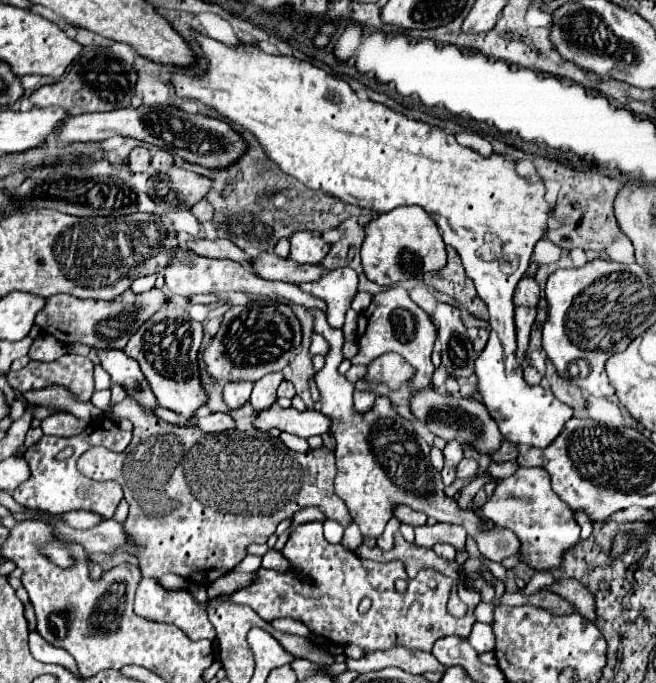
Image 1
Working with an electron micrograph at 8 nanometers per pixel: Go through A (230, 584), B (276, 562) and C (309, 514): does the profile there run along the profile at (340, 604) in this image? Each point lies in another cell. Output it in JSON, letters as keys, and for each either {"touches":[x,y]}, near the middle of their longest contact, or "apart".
{"A":{"touches":[247,586]},"B":{"touches":[281,572]},"C":{"touches":[307,522]}}

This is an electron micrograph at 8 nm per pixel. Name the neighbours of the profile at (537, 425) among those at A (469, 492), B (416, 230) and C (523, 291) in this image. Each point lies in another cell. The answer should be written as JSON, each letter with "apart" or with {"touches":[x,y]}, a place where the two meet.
{"A":"apart","B":{"touches":[425,211]},"C":{"touches":[515,290]}}

